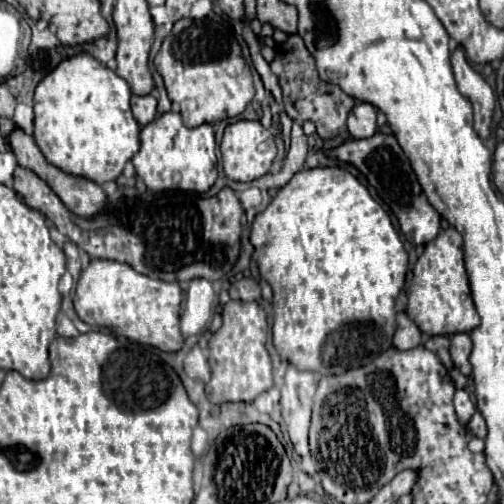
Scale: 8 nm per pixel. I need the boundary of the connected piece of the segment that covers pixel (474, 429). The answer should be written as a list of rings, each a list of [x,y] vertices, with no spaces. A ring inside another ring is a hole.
[[[479,411],[473,413],[473,417],[469,419],[467,427],[469,427],[469,431],[471,431],[475,437],[479,437],[479,439],[485,439],[485,437],[487,437],[487,425],[485,425],[485,419],[483,419],[483,415],[481,415]]]

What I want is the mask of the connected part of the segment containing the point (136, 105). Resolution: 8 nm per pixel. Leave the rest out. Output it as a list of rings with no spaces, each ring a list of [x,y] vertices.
[[[133,95],[131,97],[131,109],[139,125],[147,125],[157,115],[157,99],[153,95]]]

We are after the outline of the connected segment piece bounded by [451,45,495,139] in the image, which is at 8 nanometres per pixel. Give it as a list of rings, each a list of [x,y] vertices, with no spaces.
[[[461,45],[453,51],[451,63],[453,63],[453,73],[455,73],[455,81],[459,85],[459,91],[465,97],[469,97],[469,101],[473,105],[475,131],[479,133],[481,139],[487,139],[489,125],[493,121],[493,111],[495,111],[495,93],[489,87],[489,83],[479,73],[473,71]]]

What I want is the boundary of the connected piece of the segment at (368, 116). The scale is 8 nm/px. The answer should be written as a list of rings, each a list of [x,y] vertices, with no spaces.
[[[357,103],[347,119],[347,129],[353,139],[367,139],[377,133],[375,107],[369,103]]]

